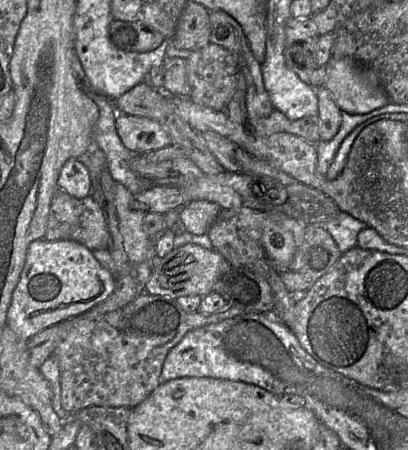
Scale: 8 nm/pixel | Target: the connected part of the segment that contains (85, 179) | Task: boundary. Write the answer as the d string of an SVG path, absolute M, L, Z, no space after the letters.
M77 158L68 159L63 165L58 178L59 188L76 198L91 195L92 180L88 169Z

